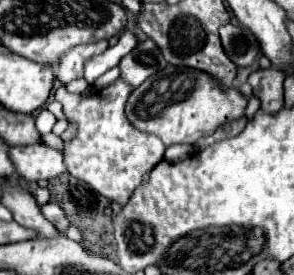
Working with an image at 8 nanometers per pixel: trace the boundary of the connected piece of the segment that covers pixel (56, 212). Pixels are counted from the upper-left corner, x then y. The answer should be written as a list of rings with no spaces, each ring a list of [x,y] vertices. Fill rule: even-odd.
[[[56,202],[44,204],[44,206],[42,206],[42,214],[46,216],[46,220],[50,220],[50,222],[56,226],[56,230],[58,230],[60,234],[64,234],[64,232],[70,228],[70,222],[66,220],[62,208],[60,208]]]

